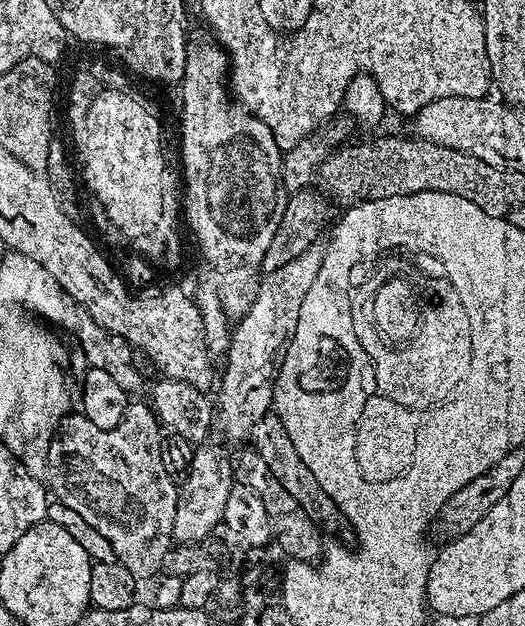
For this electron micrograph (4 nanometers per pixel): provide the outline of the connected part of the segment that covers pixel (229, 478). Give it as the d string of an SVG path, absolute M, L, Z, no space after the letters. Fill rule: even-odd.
M204 443L193 452L188 474L179 482L174 511L172 540L176 543L200 543L224 520L226 498L234 484L233 466L211 443Z

